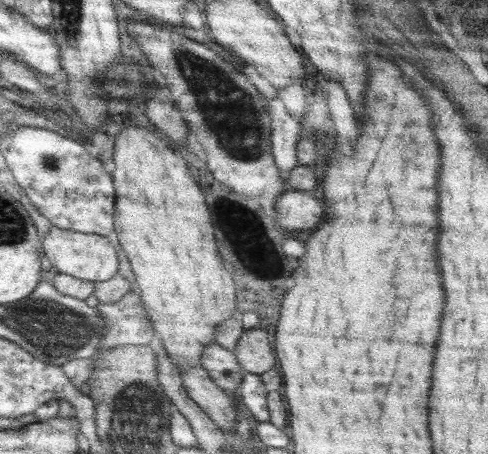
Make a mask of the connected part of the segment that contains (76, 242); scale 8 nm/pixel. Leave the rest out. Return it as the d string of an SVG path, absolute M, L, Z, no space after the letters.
M52 227L41 238L41 244L43 256L54 265L56 271L64 275L82 281L101 282L118 274L117 249L107 237Z

